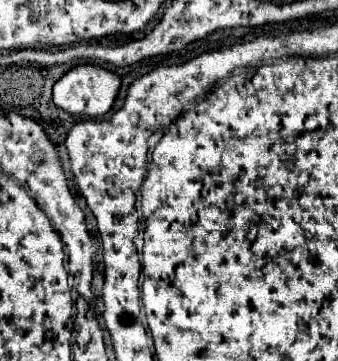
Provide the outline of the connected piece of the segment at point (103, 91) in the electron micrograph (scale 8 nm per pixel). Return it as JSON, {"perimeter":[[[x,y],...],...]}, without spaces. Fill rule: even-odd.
{"perimeter":[[[75,66],[53,86],[53,102],[73,116],[103,116],[119,92],[121,78],[115,72],[97,66]]]}

